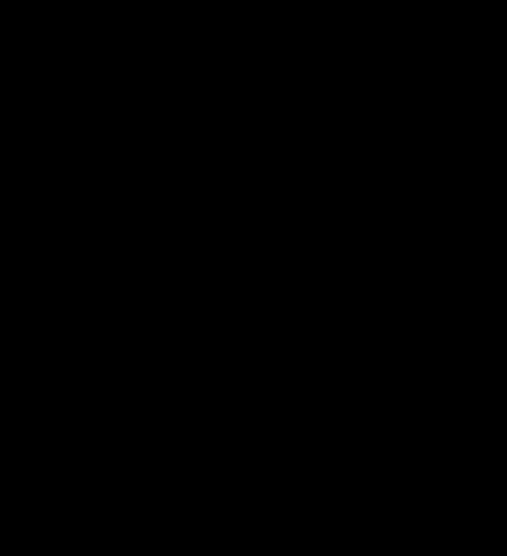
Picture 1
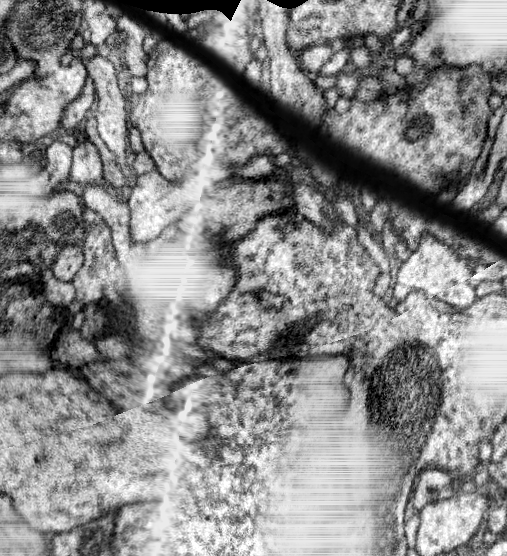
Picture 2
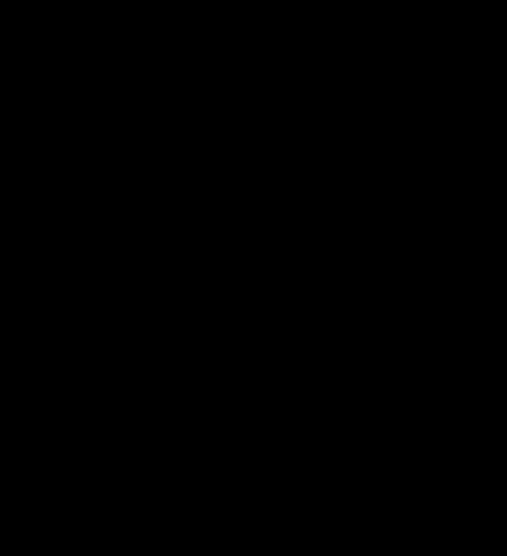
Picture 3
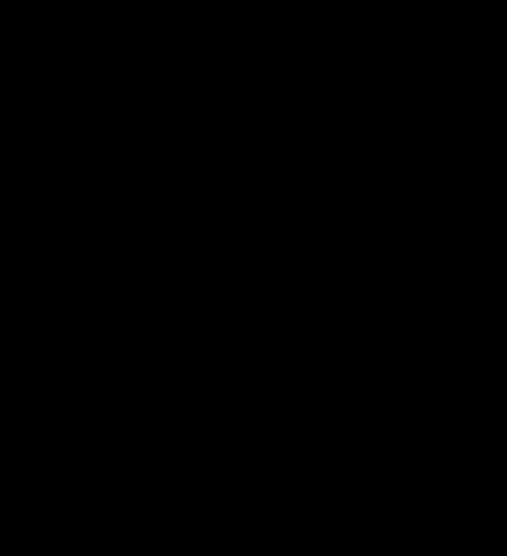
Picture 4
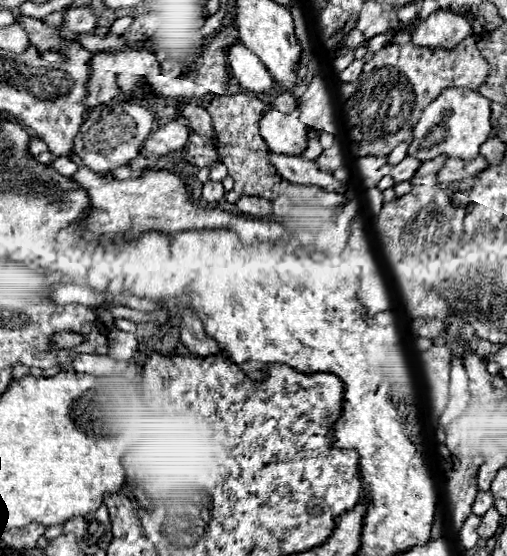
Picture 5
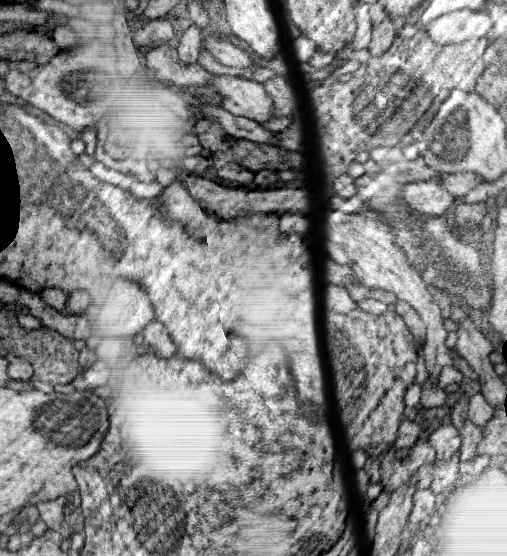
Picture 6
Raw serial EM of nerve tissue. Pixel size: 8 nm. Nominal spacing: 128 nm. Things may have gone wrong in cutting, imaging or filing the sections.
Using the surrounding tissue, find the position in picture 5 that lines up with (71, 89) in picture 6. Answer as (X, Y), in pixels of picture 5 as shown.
(46, 86)

